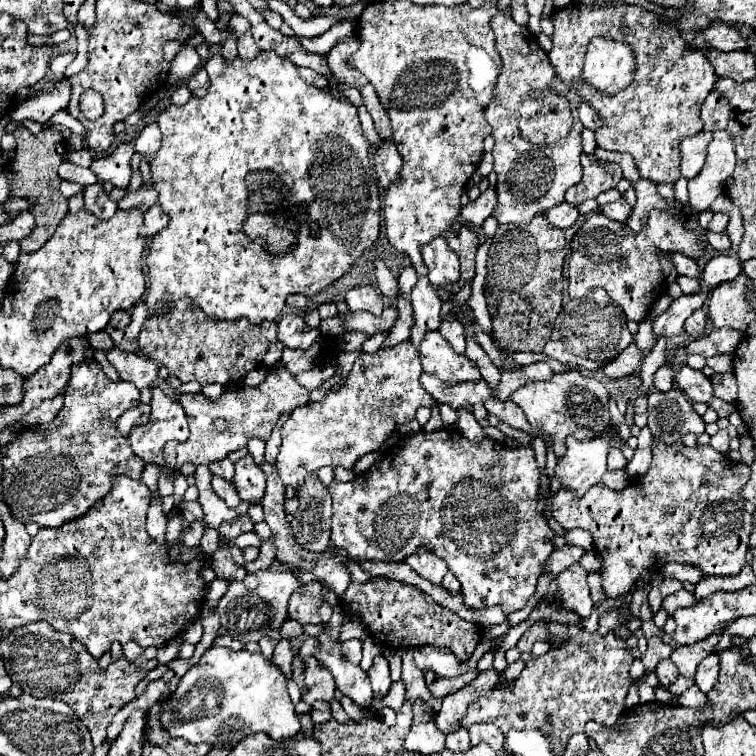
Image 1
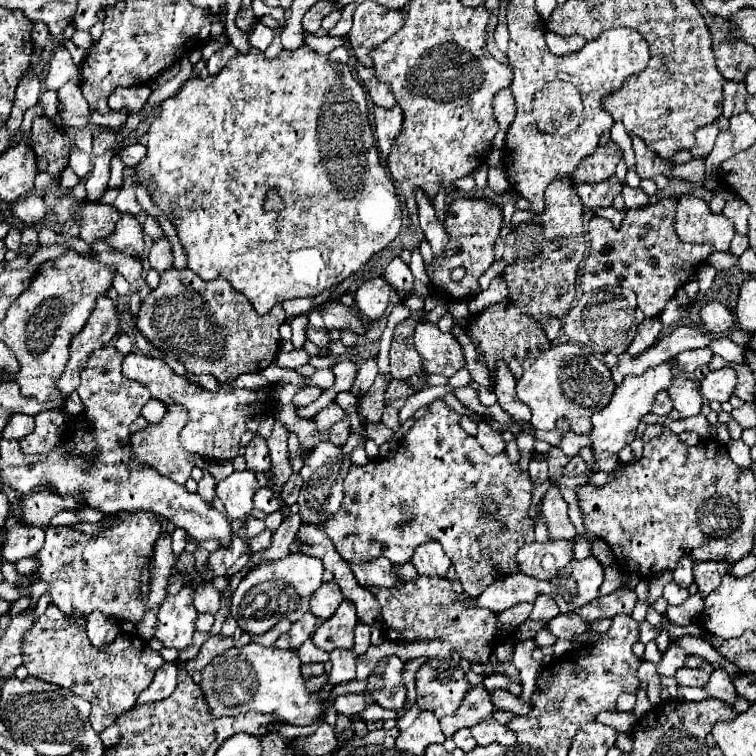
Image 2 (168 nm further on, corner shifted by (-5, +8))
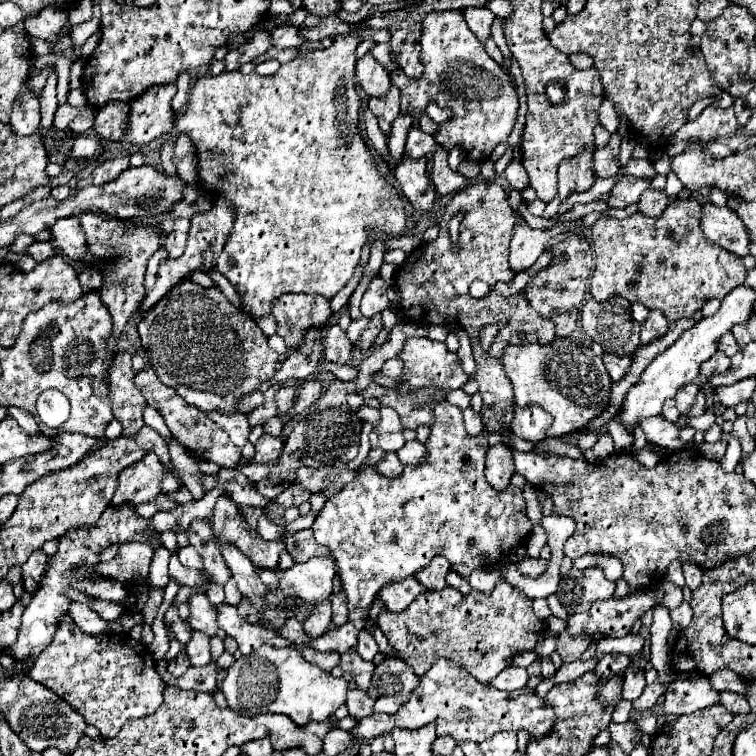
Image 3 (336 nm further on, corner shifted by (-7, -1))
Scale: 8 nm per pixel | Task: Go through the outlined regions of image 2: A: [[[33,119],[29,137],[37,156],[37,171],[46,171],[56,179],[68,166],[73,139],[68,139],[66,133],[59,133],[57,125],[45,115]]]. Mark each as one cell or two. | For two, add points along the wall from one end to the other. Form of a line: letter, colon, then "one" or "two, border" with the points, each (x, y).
A: one

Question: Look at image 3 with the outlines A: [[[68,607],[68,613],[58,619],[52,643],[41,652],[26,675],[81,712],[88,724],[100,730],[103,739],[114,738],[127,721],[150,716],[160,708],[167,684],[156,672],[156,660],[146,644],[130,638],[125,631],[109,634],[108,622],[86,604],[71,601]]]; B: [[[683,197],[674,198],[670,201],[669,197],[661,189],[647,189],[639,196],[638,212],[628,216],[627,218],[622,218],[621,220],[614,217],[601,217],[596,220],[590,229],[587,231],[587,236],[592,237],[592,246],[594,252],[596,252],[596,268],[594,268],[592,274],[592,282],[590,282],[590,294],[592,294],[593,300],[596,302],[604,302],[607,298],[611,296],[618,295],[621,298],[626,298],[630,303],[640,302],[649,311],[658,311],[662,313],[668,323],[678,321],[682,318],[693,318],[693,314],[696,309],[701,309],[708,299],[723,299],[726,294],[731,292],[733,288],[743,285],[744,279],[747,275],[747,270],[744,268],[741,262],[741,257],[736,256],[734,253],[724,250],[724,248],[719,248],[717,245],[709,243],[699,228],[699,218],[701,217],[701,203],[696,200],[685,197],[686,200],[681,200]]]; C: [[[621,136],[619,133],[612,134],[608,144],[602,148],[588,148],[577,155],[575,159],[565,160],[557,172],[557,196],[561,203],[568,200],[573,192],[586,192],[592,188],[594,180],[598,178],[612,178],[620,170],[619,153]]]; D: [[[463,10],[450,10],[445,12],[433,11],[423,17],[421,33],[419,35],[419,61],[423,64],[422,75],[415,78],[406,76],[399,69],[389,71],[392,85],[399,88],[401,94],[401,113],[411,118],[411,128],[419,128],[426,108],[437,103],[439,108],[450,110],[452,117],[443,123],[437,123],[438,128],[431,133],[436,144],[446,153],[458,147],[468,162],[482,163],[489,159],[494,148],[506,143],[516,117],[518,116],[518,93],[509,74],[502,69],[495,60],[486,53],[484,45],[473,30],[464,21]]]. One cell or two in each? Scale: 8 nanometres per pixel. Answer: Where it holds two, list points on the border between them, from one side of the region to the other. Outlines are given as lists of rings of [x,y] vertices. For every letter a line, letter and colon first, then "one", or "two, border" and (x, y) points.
A: two, border (68, 613), (72, 616), (71, 619), (83, 631), (87, 633), (108, 633)
B: two, border (670, 201), (661, 214), (655, 217), (638, 212)
C: two, border (595, 148), (590, 162), (593, 174), (596, 177)
D: one

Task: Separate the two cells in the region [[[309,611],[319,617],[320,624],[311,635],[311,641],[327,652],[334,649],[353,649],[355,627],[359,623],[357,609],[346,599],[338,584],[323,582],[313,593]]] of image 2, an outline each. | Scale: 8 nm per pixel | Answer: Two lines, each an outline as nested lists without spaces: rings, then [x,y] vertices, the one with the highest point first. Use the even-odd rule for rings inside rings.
[[[334,580],[323,582],[310,599],[309,611],[319,617],[320,621],[326,620],[334,615],[344,598],[344,594]]]
[[[344,598],[332,617],[320,621],[311,641],[327,652],[334,649],[353,649],[355,627],[359,623],[357,609],[352,601]]]

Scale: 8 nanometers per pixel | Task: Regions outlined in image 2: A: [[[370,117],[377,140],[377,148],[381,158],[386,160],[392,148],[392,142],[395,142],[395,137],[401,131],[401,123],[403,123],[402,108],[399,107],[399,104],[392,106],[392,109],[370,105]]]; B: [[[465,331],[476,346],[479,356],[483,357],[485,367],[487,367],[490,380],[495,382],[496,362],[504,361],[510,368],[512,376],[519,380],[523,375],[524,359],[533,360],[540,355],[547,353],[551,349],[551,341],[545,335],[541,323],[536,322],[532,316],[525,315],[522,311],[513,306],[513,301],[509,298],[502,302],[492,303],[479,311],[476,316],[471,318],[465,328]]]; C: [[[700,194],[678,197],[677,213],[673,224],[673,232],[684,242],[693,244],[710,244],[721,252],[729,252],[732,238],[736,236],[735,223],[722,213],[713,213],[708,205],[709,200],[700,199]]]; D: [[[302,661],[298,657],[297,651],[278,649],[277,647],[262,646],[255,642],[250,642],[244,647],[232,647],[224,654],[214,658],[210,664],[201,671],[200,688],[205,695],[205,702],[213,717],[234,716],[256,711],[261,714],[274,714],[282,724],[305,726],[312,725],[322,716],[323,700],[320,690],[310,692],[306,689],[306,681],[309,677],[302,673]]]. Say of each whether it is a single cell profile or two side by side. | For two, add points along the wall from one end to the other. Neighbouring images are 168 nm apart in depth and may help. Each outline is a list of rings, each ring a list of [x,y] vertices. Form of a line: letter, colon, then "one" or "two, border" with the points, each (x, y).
A: one
B: one
C: one
D: one

